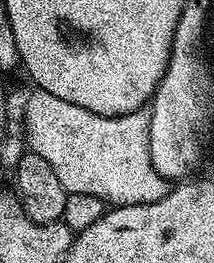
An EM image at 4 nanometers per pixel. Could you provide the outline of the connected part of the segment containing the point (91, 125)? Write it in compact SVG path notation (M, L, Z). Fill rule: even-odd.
M32 91L27 98L25 106L24 118L22 122L22 133L25 135L25 144L28 149L37 154L41 154L41 158L45 158L45 162L49 162L49 166L53 166L53 170L57 174L57 178L61 182L61 186L65 186L68 194L93 194L97 198L101 198L108 205L123 207L125 205L141 205L149 202L159 201L167 196L170 191L169 182L163 176L157 174L156 168L152 164L152 156L149 154L149 122L151 121L151 109L144 106L137 108L127 114L120 116L102 116L95 114L93 110L85 110L85 106L73 106L73 102L65 102L65 98L57 98L57 94L49 94L48 92Z

